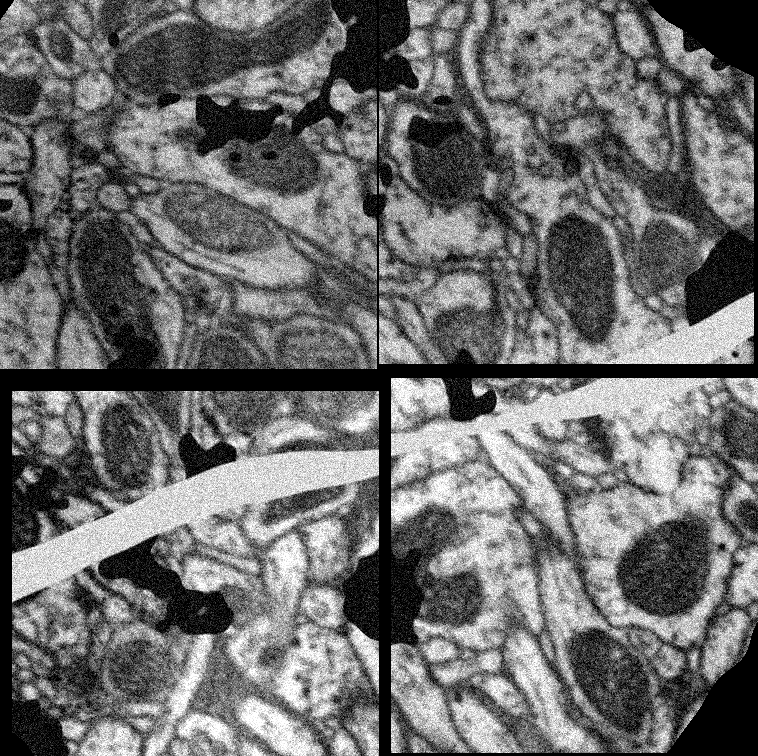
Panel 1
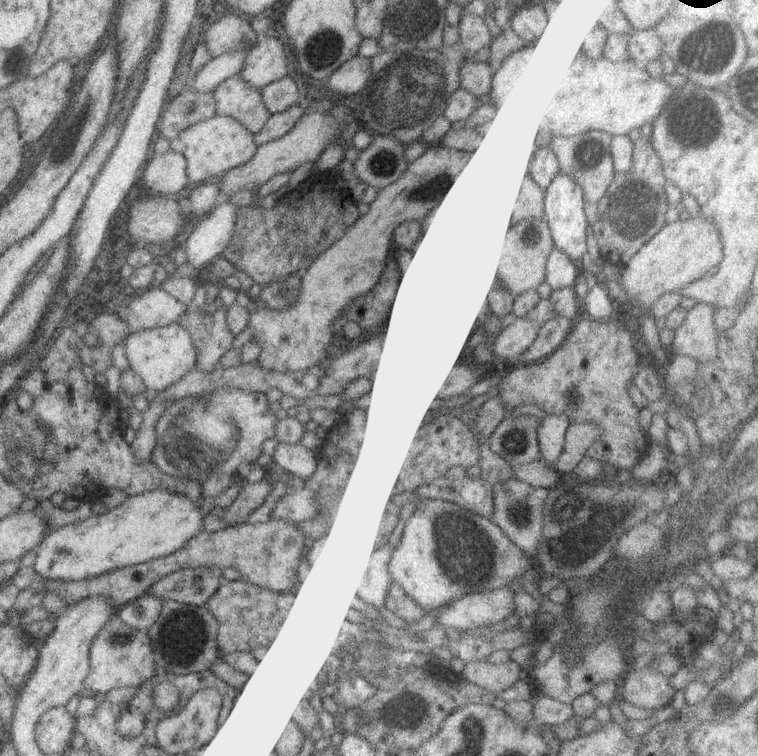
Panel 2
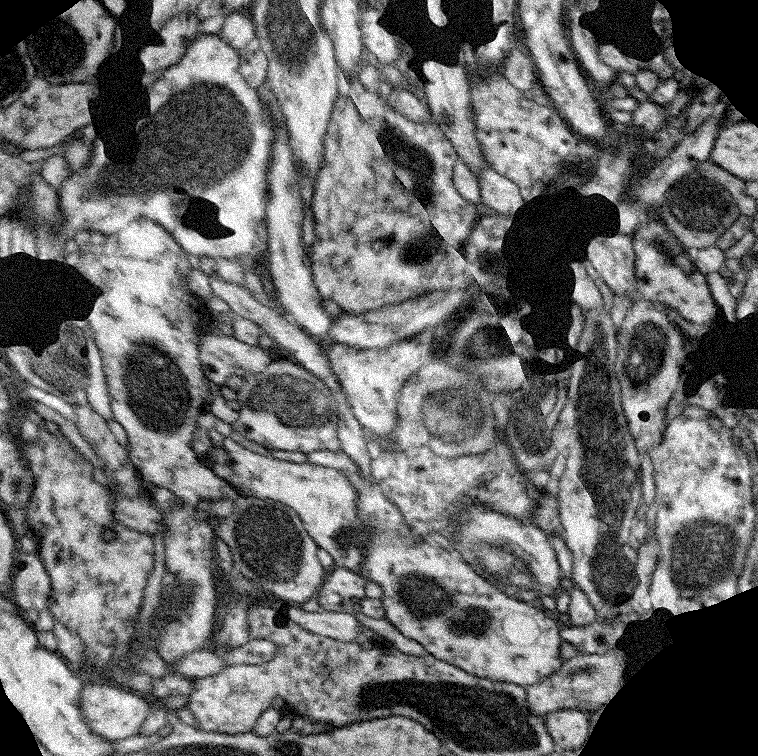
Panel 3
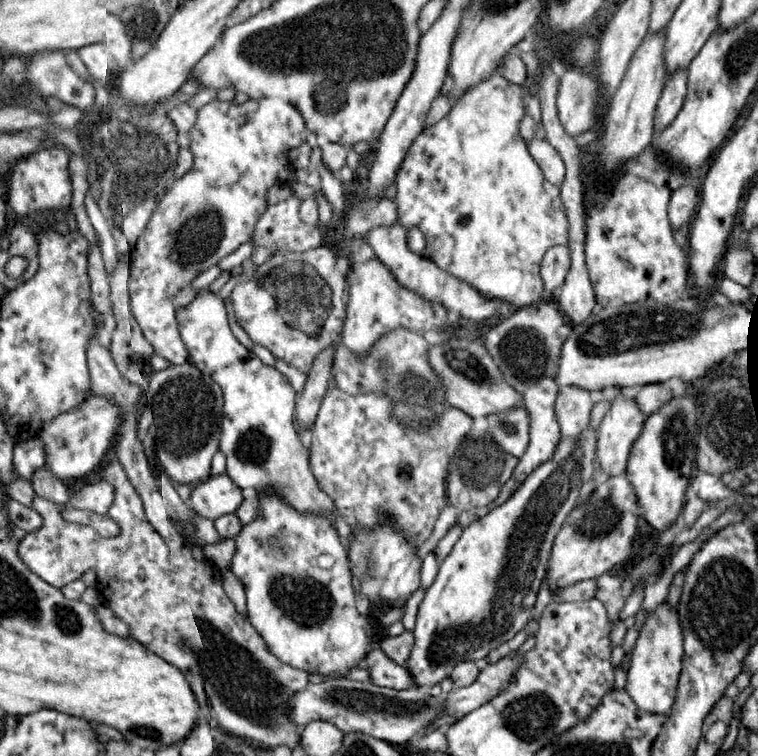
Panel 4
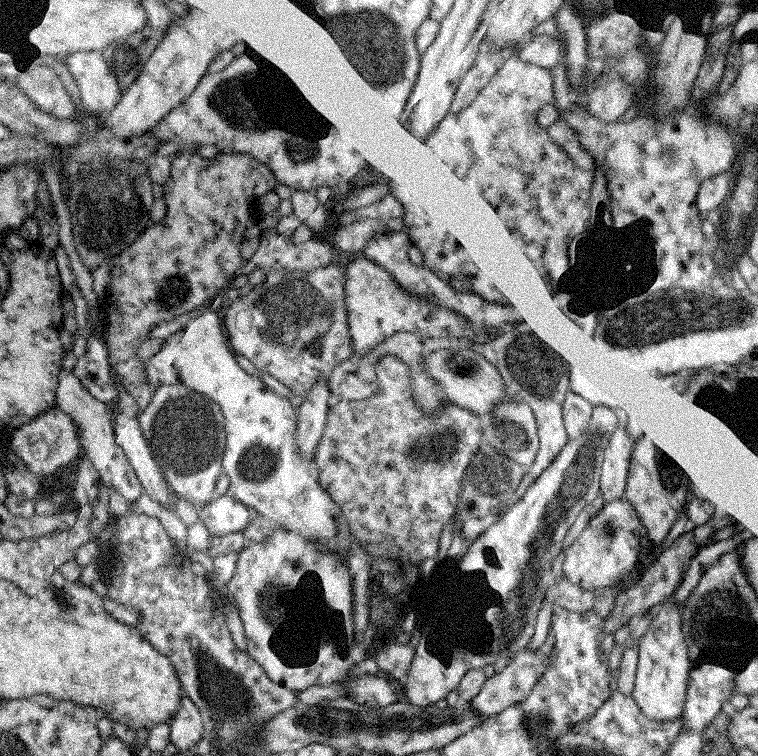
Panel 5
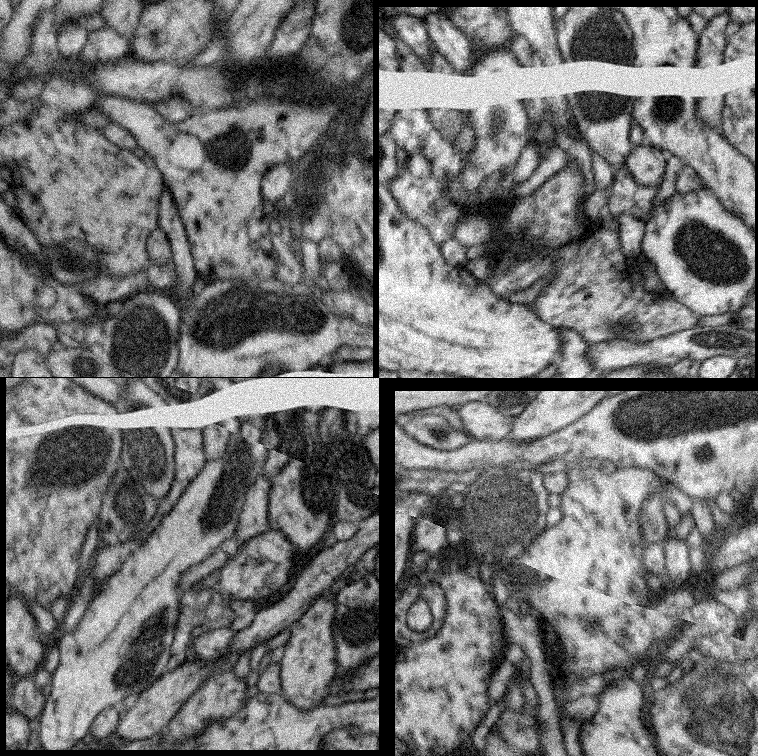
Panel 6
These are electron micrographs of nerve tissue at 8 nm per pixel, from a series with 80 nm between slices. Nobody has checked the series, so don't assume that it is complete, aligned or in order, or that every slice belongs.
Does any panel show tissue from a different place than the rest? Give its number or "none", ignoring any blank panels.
2

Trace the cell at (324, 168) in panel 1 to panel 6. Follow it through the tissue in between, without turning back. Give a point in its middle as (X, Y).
(711, 258)

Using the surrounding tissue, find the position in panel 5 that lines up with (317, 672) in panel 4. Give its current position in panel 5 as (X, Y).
(311, 694)

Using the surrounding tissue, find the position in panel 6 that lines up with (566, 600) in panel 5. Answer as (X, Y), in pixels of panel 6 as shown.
(205, 620)

